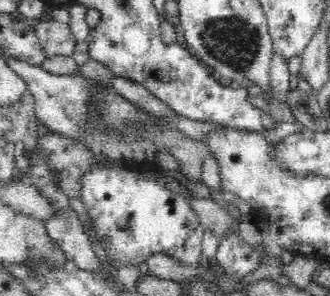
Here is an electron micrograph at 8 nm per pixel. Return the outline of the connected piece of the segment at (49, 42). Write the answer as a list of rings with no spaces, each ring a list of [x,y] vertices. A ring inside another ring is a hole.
[[[40,19],[33,24],[36,37],[40,40],[45,57],[71,56],[76,47],[76,38],[68,22],[60,23],[52,19]]]

